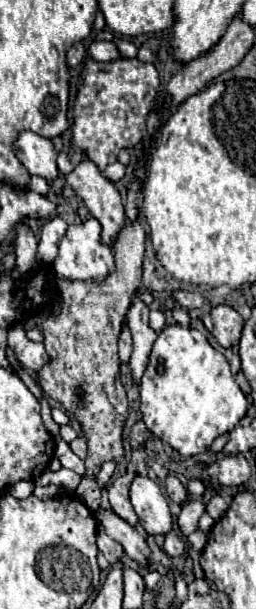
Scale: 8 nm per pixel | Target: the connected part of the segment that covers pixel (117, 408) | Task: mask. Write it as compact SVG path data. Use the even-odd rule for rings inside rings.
M138 218L134 222L126 222L126 228L118 234L118 240L114 244L114 258L116 258L116 270L106 276L104 282L94 284L94 282L70 282L70 280L62 280L56 282L58 284L58 292L62 294L62 310L60 314L50 314L44 320L26 320L24 328L40 328L44 334L44 348L50 356L48 364L42 366L38 370L38 384L42 386L44 394L50 396L52 400L60 402L60 406L64 410L68 410L72 414L74 420L78 420L86 442L88 442L88 456L86 456L86 476L82 476L76 494L78 498L88 506L88 510L96 512L100 508L102 502L102 492L96 484L96 474L100 472L102 464L112 460L112 462L122 462L124 460L124 444L122 444L122 430L124 430L124 422L128 418L128 400L126 400L126 392L124 386L120 382L120 358L118 358L118 336L120 330L124 326L126 320L126 312L132 304L132 298L136 294L138 284L142 282L142 256L144 256L144 220ZM76 390L82 390L82 394L78 394Z

